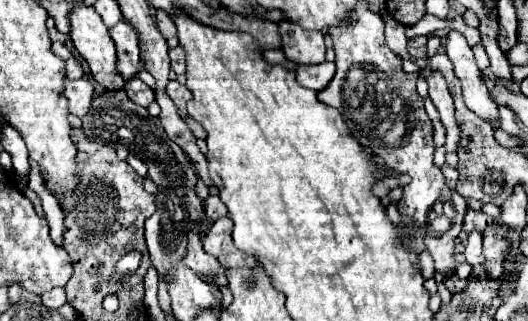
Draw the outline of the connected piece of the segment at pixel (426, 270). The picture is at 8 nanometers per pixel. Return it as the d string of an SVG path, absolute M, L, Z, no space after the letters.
M427 249L419 255L419 259L421 259L421 275L425 277L425 279L431 279L433 277L433 273L435 273L435 269L433 269L433 257L427 253Z

